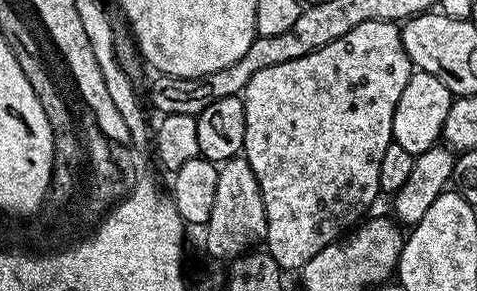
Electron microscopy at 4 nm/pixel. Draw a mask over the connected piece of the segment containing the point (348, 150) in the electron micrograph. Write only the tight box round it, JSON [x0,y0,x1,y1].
[241,21,413,270]

